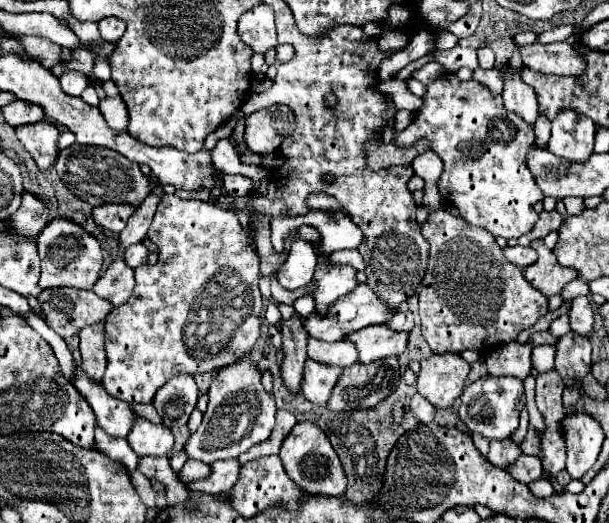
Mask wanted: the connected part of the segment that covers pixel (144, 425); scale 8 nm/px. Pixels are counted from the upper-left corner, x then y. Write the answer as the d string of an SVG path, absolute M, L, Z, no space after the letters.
M137 417L127 441L131 445L131 449L143 457L143 455L169 455L173 449L173 435L169 431L169 427L165 425L155 425L143 417Z

